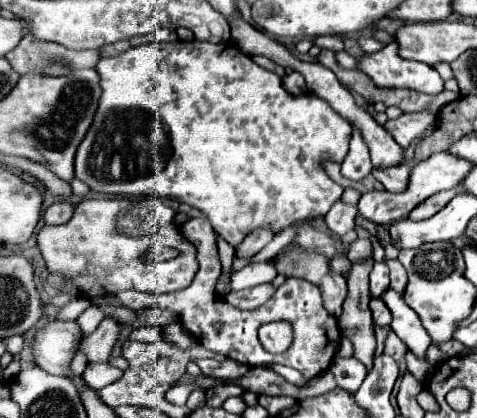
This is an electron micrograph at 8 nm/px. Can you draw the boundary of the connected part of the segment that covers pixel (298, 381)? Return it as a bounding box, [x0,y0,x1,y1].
[264,365,306,385]

